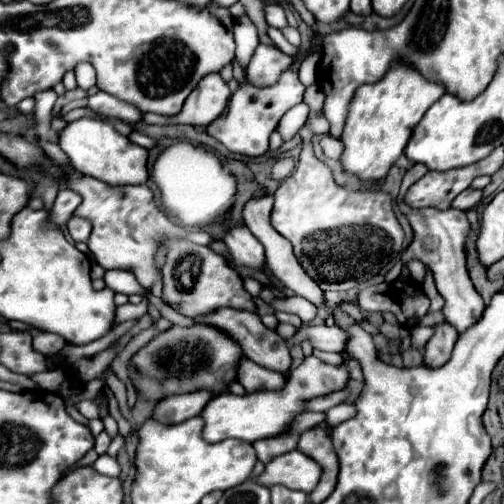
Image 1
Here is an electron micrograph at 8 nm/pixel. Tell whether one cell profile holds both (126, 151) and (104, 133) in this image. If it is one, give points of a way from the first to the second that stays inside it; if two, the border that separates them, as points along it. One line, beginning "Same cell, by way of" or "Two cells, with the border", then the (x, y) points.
Same cell, by way of (121, 159)

